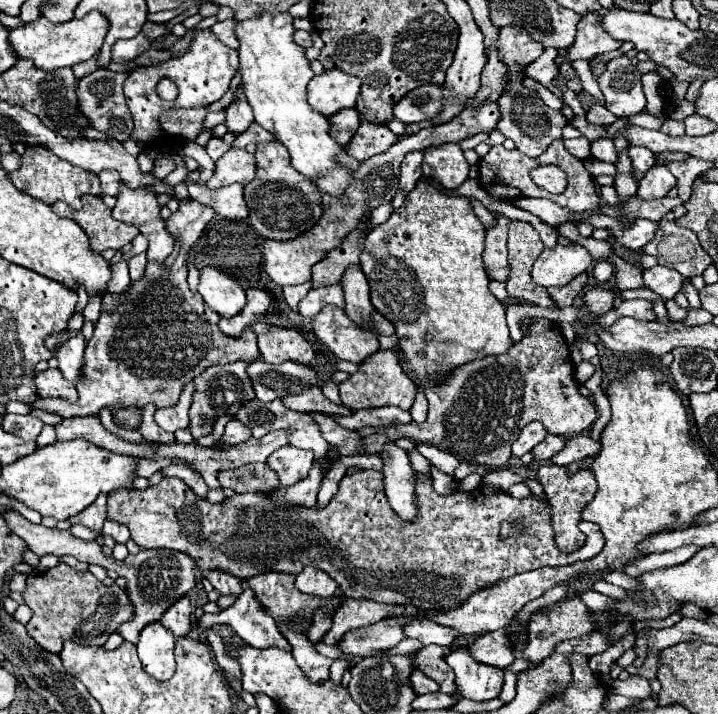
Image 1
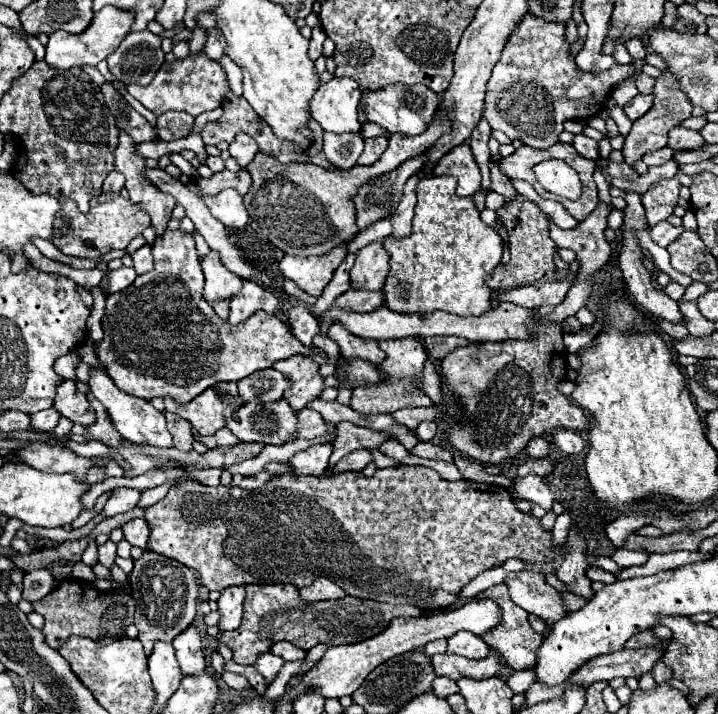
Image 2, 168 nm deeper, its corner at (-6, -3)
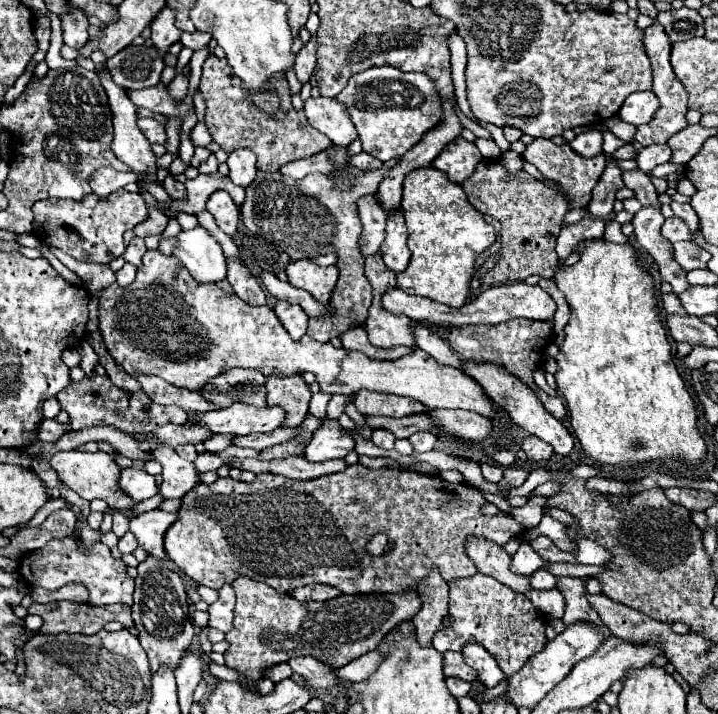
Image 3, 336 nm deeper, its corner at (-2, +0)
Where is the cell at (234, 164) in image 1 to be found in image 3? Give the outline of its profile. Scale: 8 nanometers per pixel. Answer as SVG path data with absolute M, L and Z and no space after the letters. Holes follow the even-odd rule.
M221 173L199 175L199 177L195 177L195 179L185 181L185 187L187 187L187 197L185 197L185 201L171 199L169 205L159 203L159 209L161 209L169 219L175 219L179 213L197 215L199 211L205 209L205 203L207 203L207 199L209 199L209 195L211 195L213 191L217 191L217 189L227 191L227 193L237 201L239 207L241 207L243 201L245 201L245 189L239 187L239 185L233 185L233 181L231 181L229 177L223 177Z

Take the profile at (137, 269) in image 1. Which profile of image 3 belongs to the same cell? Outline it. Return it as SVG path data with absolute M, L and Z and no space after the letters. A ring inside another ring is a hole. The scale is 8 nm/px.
M133 237L133 239L131 239L131 243L127 245L127 249L125 249L123 257L125 257L125 261L127 261L127 263L131 263L131 265L135 265L135 267L141 267L141 257L143 257L143 253L145 253L145 251L147 251L145 241L143 241L143 239L139 239L139 237Z

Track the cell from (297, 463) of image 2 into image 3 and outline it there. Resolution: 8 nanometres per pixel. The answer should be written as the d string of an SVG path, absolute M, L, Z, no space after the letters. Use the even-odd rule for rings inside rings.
M325 419L323 427L315 431L315 437L305 449L309 461L327 461L327 459L345 459L349 451L355 449L355 439L343 431L337 419Z

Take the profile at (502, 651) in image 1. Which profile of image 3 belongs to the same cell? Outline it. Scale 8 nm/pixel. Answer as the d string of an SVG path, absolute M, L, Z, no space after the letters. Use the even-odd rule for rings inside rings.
M447 651L445 653L445 661L443 661L443 671L445 671L445 677L457 677L457 679L463 679L463 681L469 681L473 683L475 681L475 669L471 669L467 663L463 663L463 657L461 653L453 653L453 651Z

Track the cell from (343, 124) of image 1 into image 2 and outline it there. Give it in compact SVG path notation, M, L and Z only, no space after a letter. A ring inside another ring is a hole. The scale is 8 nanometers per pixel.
M345 132L345 134L323 134L323 152L331 164L337 168L351 168L357 164L359 154L363 152L363 136L361 132Z

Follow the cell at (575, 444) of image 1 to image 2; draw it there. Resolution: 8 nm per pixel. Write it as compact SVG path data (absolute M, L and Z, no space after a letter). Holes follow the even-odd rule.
M557 430L553 436L553 442L565 454L579 454L587 446L587 442L577 432L571 432L571 430Z

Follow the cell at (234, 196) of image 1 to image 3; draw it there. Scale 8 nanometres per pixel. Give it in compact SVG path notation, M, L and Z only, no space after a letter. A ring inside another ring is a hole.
M215 191L205 207L217 221L219 229L223 229L223 233L227 235L235 235L237 231L237 223L239 223L239 207L235 205L235 201L231 199L231 195L227 191Z

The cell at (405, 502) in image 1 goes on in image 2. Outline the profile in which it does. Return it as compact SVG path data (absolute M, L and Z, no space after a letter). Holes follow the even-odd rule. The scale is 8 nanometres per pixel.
M387 440L387 442L383 442L381 446L379 446L379 450L383 452L383 454L387 454L389 458L393 458L393 460L403 460L409 452L403 448L403 444L399 444L397 440Z

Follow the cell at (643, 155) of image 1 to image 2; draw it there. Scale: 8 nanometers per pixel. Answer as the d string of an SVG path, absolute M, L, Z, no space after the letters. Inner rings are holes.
M665 146L665 148L661 148L661 150L647 152L647 154L643 156L643 162L645 162L647 166L659 166L659 164L665 164L673 154L675 154L675 152L673 152L669 146Z

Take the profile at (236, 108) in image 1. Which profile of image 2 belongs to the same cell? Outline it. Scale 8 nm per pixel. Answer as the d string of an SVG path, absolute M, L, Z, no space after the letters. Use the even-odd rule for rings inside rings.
M239 132L239 134L235 136L235 140L229 144L227 150L231 152L233 158L237 158L239 166L245 168L245 166L253 160L253 156L257 154L259 148L257 148L255 140L251 140L251 136L247 136L245 132Z

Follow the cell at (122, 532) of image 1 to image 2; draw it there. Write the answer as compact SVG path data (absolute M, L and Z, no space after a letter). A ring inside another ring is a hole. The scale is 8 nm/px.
M143 518L129 520L129 522L125 522L121 528L123 528L123 534L125 534L125 540L127 540L131 546L147 548L147 522L145 522Z

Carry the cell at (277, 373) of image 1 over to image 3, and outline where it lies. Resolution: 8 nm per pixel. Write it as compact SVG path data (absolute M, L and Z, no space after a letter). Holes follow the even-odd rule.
M231 369L213 377L203 387L203 397L219 407L229 407L233 403L245 403L263 407L265 405L265 377L253 369Z

